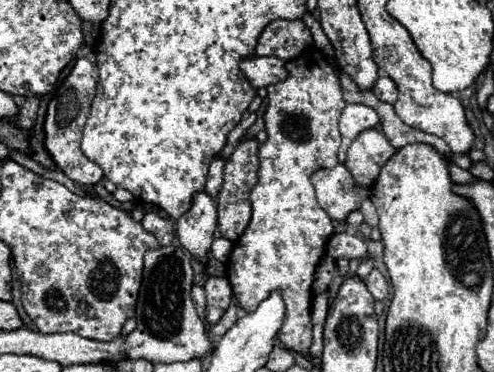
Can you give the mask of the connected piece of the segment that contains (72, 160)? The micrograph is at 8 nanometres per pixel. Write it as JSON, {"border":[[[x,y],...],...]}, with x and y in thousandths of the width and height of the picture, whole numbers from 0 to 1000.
{"border":[[[160,156],[152,177],[144,183],[140,204],[115,242],[115,253],[103,263],[99,290],[95,290],[95,317],[91,317],[91,392],[99,414],[107,419],[111,441],[156,495],[196,495],[209,478],[209,457],[184,435],[168,409],[164,409],[164,360],[168,339],[176,328],[176,306],[184,296],[184,274],[192,263],[192,237],[196,237],[196,204],[200,183],[176,161]]]}

